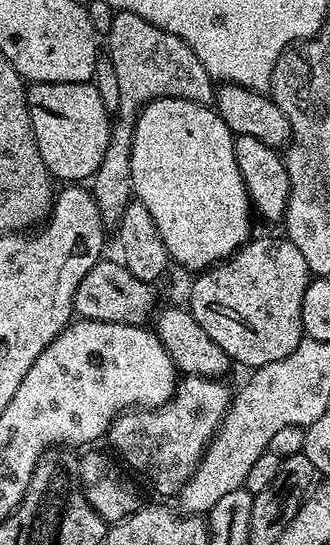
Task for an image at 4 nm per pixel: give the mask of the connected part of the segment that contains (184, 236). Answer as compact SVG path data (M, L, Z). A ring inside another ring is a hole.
M165 96L159 100L153 100L138 115L138 121L134 127L134 141L132 142L132 186L134 187L134 196L137 203L143 204L148 210L148 214L152 214L152 222L156 222L156 230L160 230L160 238L164 238L164 246L175 265L179 264L182 268L194 268L193 270L205 270L228 259L247 240L251 239L250 216L252 217L252 205L248 190L244 186L244 178L240 178L240 166L236 166L234 137L234 133L228 130L228 126L218 117L217 111L213 107L197 104L191 100L182 100L178 96Z

